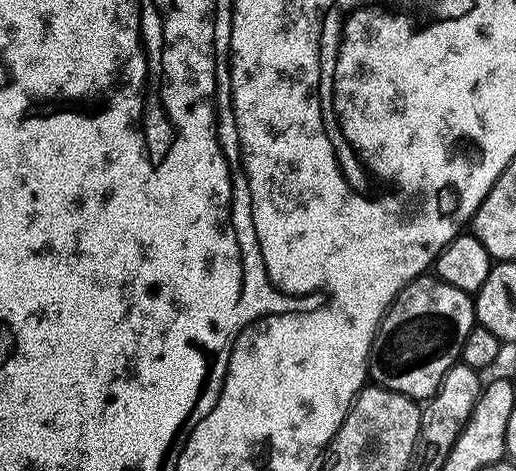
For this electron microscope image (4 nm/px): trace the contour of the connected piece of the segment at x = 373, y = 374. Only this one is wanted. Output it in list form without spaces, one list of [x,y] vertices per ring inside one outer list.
[[[431,274],[419,277],[391,303],[391,309],[383,317],[371,347],[370,383],[407,396],[416,402],[430,400],[438,394],[445,374],[449,374],[449,370],[453,370],[453,366],[460,363],[465,344],[476,327],[475,302],[472,293],[457,290],[457,286],[449,286],[449,282]]]

